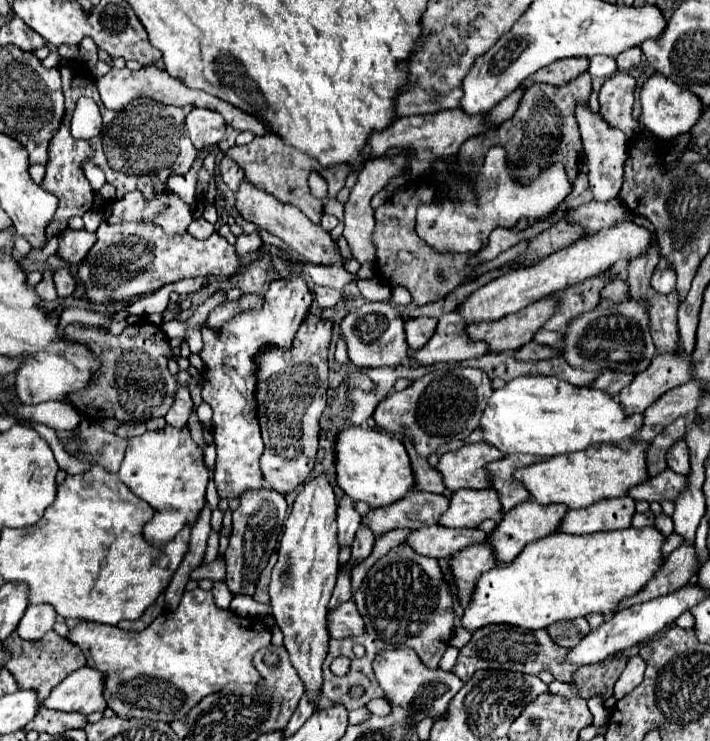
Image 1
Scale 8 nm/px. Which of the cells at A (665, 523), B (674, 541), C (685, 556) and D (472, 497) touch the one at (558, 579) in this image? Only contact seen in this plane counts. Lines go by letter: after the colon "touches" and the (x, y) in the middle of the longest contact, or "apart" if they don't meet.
A: touches (659, 531)
B: touches (661, 548)
C: touches (642, 587)
D: apart

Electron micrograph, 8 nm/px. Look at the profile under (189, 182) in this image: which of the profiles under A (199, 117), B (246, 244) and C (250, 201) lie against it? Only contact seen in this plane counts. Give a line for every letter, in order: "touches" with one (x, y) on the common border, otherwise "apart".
A: touches (208, 145)
B: apart
C: apart

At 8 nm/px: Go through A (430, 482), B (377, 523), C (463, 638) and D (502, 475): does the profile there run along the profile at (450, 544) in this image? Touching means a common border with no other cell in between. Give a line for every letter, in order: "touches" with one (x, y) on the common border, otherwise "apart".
A: apart
B: touches (425, 526)
C: apart
D: apart

